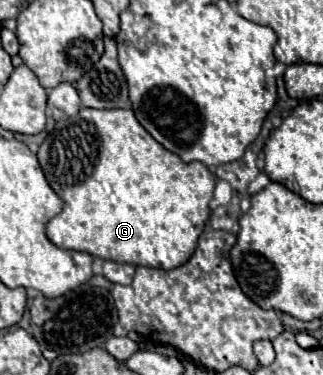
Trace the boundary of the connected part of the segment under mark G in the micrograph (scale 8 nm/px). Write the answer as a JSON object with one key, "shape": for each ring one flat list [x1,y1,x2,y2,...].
{"shape":[[81,108,77,116,71,116,67,120,59,120,55,124,55,128,47,134,47,138,43,140,43,144,39,146,39,164,41,170,49,182,49,186,55,190,55,194,63,200,63,210,53,216,47,226,45,226,45,234,47,238,59,246,59,248,67,248,67,250,79,250,79,252,87,252,91,256,103,258,103,260,113,260,113,262,127,262,127,264,135,264,135,266,151,266,151,268,177,268,181,264,185,264,185,260,189,260,189,256,193,256,195,246,197,246,197,238,203,232,207,218,211,214,209,210,209,202,213,200,213,188,215,188,215,176,207,170,207,166,203,166,201,162,189,162,185,164,177,154,169,152,167,148,163,148,155,138,151,138,151,134,137,122,133,110,123,110,123,108,115,108,115,110,93,110,93,108]]}

